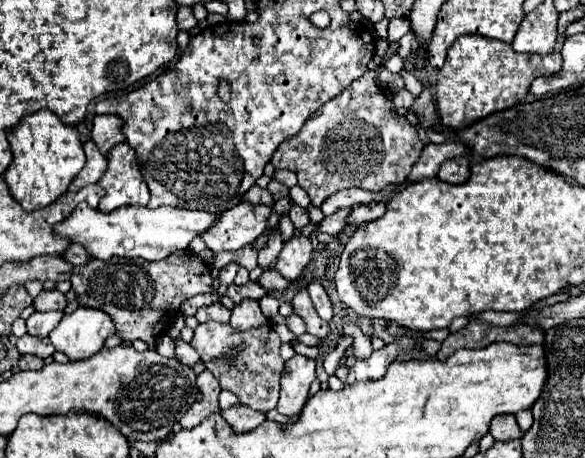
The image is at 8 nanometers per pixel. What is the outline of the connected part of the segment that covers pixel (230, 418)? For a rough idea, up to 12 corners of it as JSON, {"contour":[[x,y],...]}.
{"contour":[[244,403],[222,411],[234,433],[248,433],[266,419]]}

